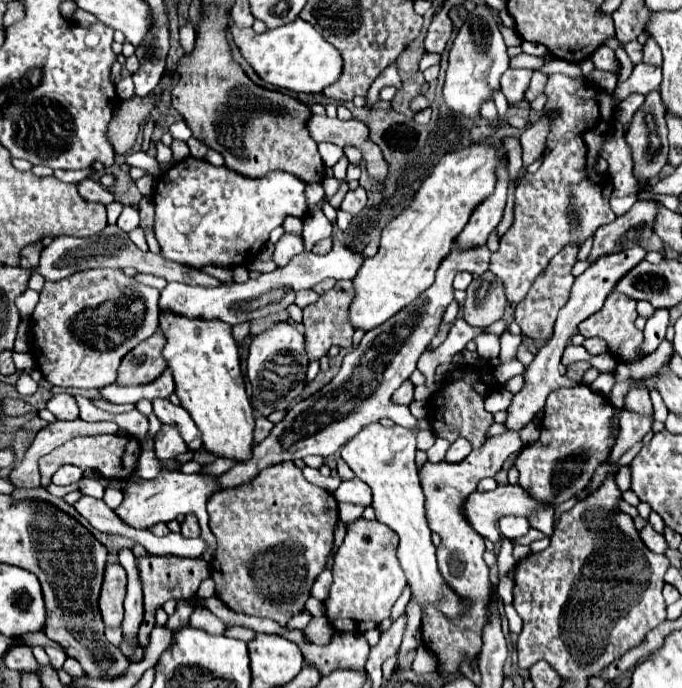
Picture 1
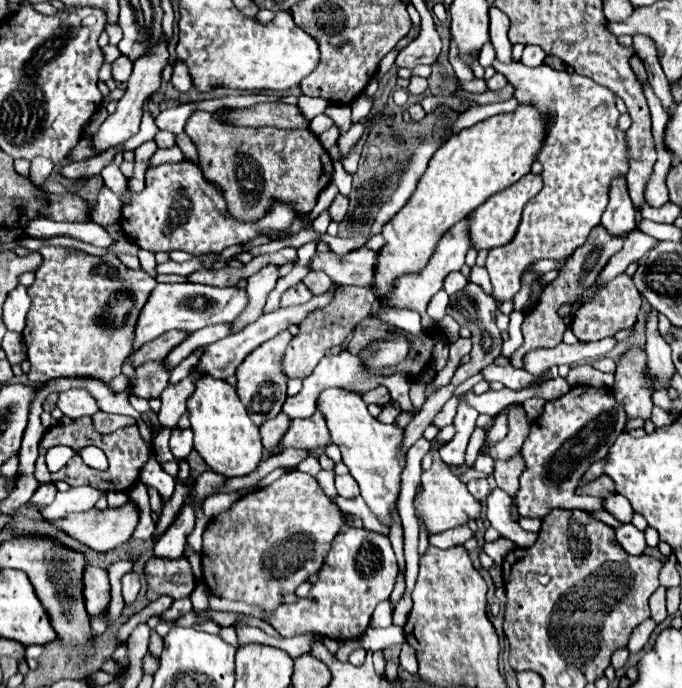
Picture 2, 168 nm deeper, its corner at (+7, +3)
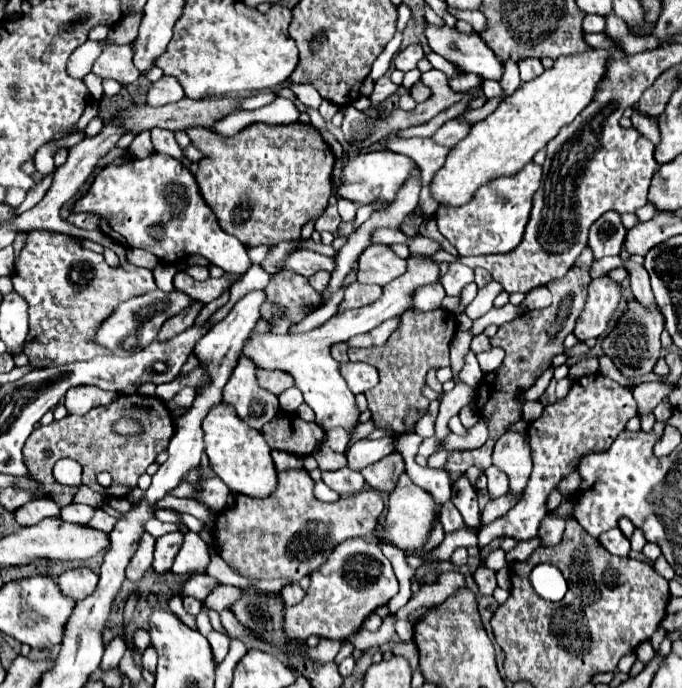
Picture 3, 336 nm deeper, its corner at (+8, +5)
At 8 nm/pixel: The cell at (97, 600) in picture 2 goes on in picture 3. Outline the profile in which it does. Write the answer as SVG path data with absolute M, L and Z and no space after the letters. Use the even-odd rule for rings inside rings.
M90 568L66 570L58 576L58 584L64 590L64 594L76 602L90 596L96 590L96 582L98 582L98 576Z

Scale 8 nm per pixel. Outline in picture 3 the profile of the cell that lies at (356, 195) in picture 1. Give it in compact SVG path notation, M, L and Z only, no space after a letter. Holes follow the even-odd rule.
M330 200L330 206L326 208L326 212L316 220L314 224L314 230L316 232L332 232L336 234L336 230L340 228L340 214L338 214L338 208L336 208L336 202Z

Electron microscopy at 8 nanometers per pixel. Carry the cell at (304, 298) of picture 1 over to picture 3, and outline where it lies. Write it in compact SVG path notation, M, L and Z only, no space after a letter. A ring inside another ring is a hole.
M282 270L274 274L264 288L266 300L260 306L260 318L272 322L274 334L288 334L290 326L302 322L304 306L320 306L320 292L316 292L308 278Z

